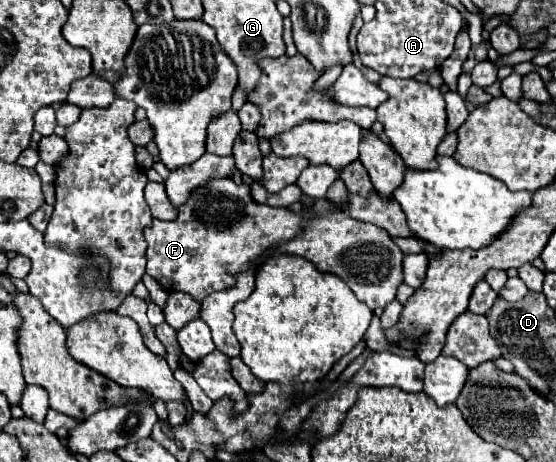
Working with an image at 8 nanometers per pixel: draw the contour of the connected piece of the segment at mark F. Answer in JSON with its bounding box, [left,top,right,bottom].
[145,178,301,300]

